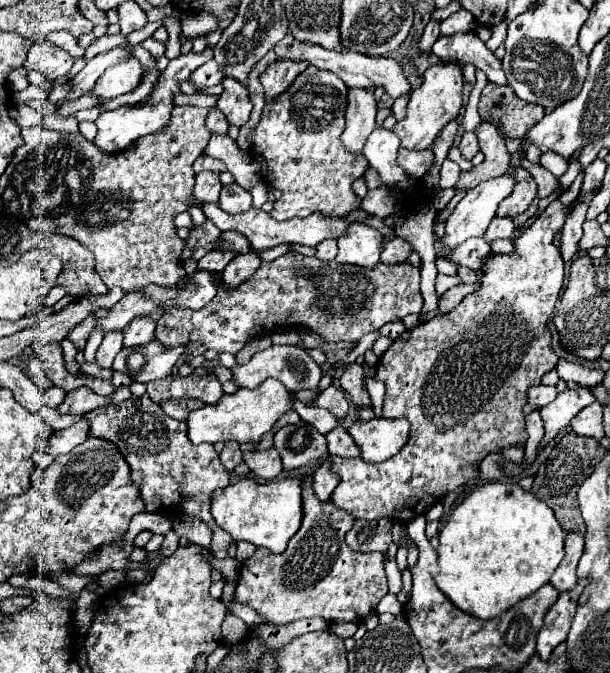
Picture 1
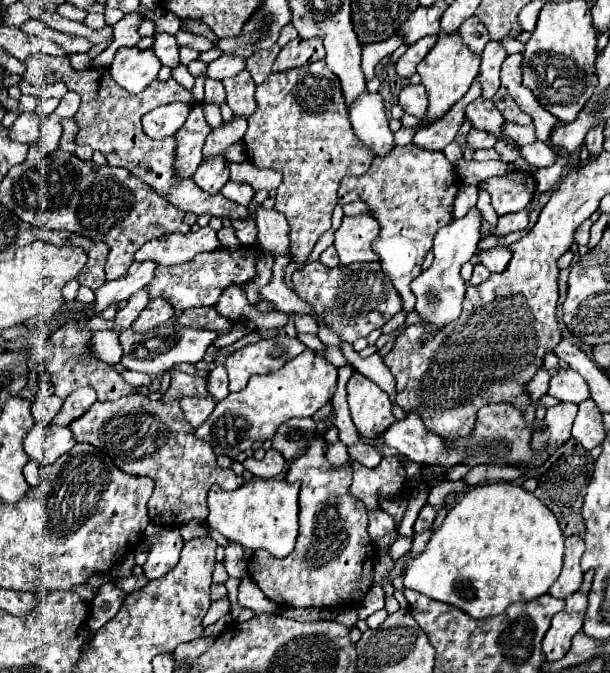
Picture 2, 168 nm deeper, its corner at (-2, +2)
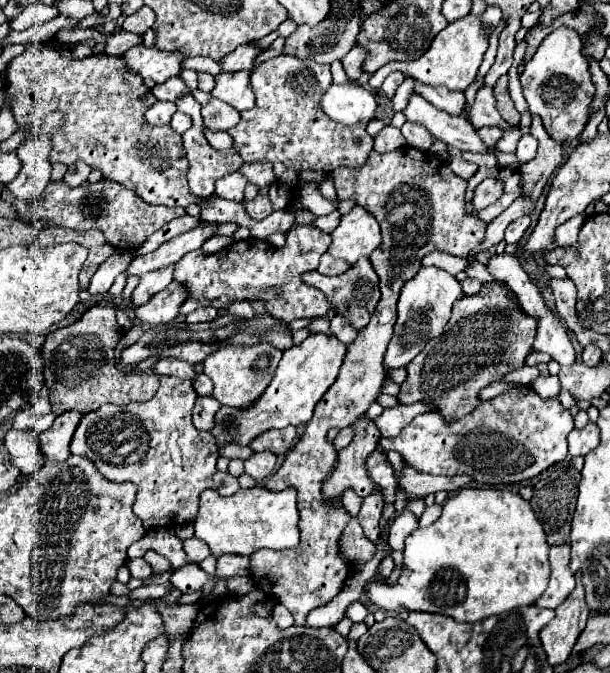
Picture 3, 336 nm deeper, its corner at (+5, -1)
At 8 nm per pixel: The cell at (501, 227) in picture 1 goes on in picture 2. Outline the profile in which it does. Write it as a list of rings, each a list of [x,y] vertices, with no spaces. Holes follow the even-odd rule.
[[[514,212],[508,216],[500,216],[496,224],[496,236],[506,236],[510,232],[524,230],[528,226],[528,212]]]

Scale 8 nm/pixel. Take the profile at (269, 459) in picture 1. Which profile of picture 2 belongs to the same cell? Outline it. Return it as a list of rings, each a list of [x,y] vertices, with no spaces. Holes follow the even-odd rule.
[[[270,448],[262,460],[256,460],[252,456],[244,460],[244,468],[250,470],[258,478],[274,478],[284,472],[284,466],[286,466],[284,456],[276,452],[274,448]]]

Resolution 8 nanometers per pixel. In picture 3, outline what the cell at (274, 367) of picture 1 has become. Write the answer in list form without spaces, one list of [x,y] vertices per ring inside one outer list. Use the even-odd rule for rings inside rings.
[[[259,343],[251,347],[225,345],[203,359],[203,373],[213,381],[215,385],[213,397],[221,405],[251,407],[263,395],[265,387],[271,383],[271,373],[275,371],[279,359],[281,359],[281,351],[277,351],[269,343]]]

